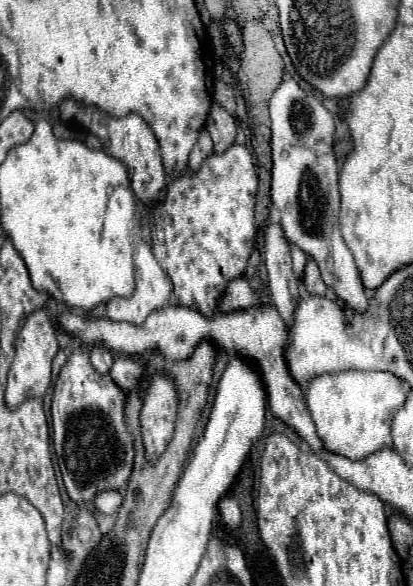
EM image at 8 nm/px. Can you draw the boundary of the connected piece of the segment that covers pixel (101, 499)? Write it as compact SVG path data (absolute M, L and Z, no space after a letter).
M105 490L101 492L95 502L93 502L93 508L97 514L101 516L111 516L117 512L117 508L121 506L121 494L115 492L115 490Z

